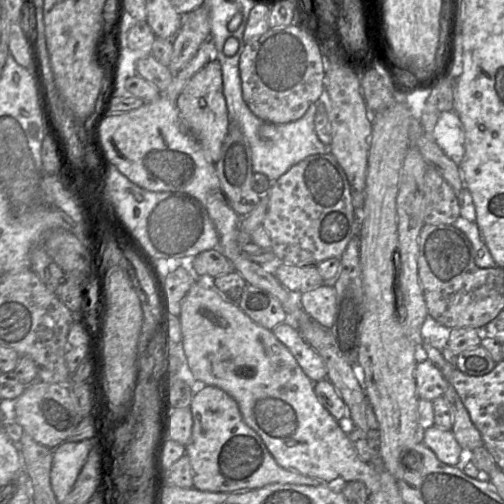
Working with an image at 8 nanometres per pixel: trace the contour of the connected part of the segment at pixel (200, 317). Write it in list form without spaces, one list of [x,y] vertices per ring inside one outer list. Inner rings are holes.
[[[196,279],[182,299],[179,320],[182,345],[193,376],[207,386],[215,386],[235,399],[244,422],[263,440],[279,466],[334,484],[360,481],[369,495],[379,488],[379,476],[371,464],[363,462],[339,422],[320,403],[314,382],[304,373],[288,348],[272,333],[253,322],[238,306],[225,300],[212,287],[213,279]]]

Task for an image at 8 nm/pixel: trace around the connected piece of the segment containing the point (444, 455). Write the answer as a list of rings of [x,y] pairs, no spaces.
[[[433,425],[422,432],[422,442],[443,463],[456,466],[462,451],[451,430]]]

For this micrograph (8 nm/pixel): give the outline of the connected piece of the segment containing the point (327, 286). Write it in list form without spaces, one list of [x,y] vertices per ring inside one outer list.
[[[323,283],[313,290],[301,293],[300,304],[323,328],[331,328],[336,312],[336,294],[331,283]]]

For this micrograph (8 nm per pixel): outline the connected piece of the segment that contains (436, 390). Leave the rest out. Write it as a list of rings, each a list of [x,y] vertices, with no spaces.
[[[429,359],[417,362],[415,380],[419,399],[429,401],[444,396],[449,384]]]

